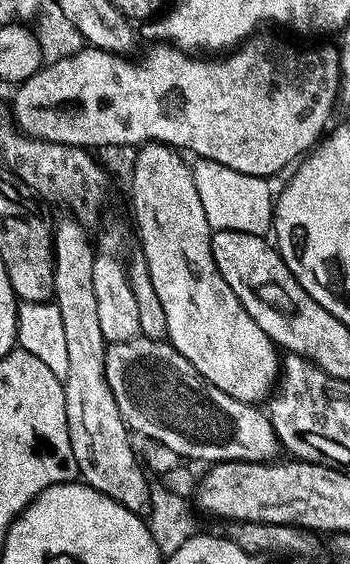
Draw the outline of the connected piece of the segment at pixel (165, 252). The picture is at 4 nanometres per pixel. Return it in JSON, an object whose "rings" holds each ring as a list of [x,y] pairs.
{"rings":[[[147,143],[136,155],[137,160],[133,163],[133,215],[137,218],[137,235],[141,238],[139,251],[147,261],[151,285],[155,285],[163,313],[167,313],[168,342],[179,354],[187,357],[195,369],[199,369],[206,383],[215,385],[240,403],[264,404],[274,394],[282,378],[283,359],[277,344],[263,333],[263,329],[259,329],[259,325],[255,325],[255,321],[251,321],[251,313],[243,309],[239,297],[231,293],[231,285],[223,281],[219,265],[215,265],[215,232],[207,221],[203,201],[199,201],[192,166],[188,162],[185,164],[186,156],[182,152],[162,143]]]}

